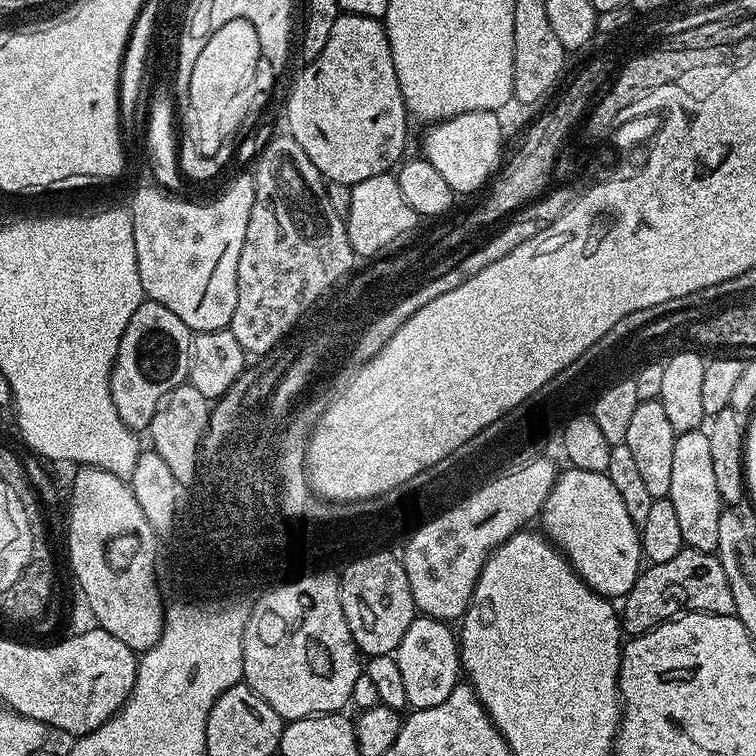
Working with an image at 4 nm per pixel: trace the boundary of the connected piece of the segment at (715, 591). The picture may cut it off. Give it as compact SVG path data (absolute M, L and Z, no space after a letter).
M685 546L670 562L648 564L622 600L622 628L629 637L641 636L685 612L735 616L734 599L722 562L716 554Z

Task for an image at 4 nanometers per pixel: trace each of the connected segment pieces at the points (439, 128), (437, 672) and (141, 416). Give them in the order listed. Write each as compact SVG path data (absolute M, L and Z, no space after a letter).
M467 112L441 120L424 136L423 155L450 182L453 193L476 192L493 179L492 171L500 164L500 147L506 140L498 128L495 112Z
M420 614L414 622L410 622L410 630L402 634L402 642L394 655L398 671L402 674L409 709L429 708L446 702L446 698L450 698L450 690L454 690L461 679L458 636L453 629L451 632L448 628L451 627L445 621Z
M145 298L134 310L126 334L118 346L118 358L110 374L110 394L118 418L133 430L146 430L160 405L178 385L185 383L192 365L192 329L158 302Z

